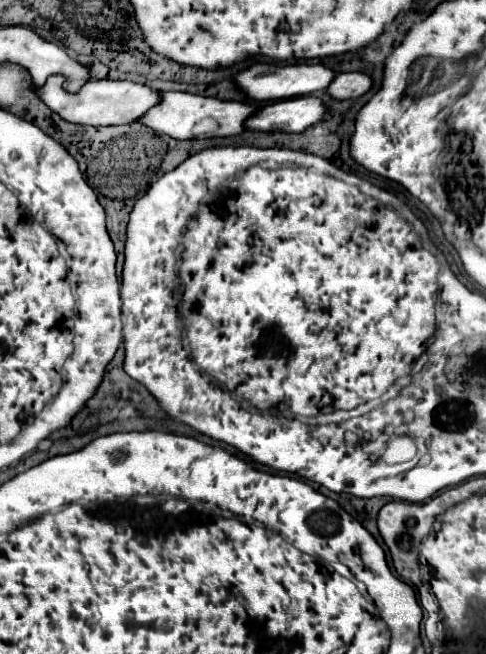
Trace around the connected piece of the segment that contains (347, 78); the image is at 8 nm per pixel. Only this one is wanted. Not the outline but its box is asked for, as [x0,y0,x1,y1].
[327,73,371,99]

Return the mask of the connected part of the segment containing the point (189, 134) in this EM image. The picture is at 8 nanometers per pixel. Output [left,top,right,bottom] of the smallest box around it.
[137,91,257,139]

